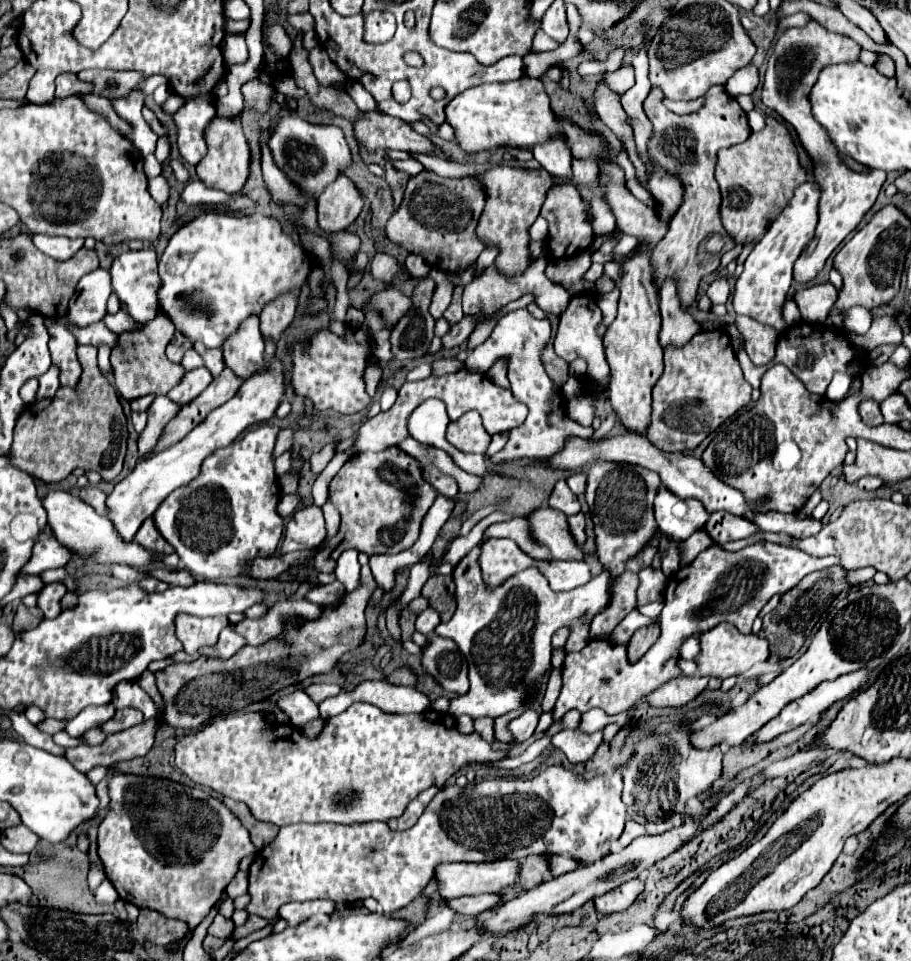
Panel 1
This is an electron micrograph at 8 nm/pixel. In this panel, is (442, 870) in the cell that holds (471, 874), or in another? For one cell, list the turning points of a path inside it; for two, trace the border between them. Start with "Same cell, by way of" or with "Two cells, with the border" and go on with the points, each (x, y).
Same cell, by way of (457, 879)

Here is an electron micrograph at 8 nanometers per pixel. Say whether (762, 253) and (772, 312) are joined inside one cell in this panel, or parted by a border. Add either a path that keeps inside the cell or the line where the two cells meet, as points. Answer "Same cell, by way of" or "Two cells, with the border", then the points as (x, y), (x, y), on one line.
Same cell, by way of (771, 267), (769, 305)

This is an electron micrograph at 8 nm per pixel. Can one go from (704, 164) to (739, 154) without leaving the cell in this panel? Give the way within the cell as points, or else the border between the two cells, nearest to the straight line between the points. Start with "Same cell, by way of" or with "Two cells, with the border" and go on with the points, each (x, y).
Two cells, with the border (733, 239), (726, 233), (720, 221), (721, 195), (715, 178), (717, 154), (722, 149), (733, 147), (746, 141), (751, 132)

